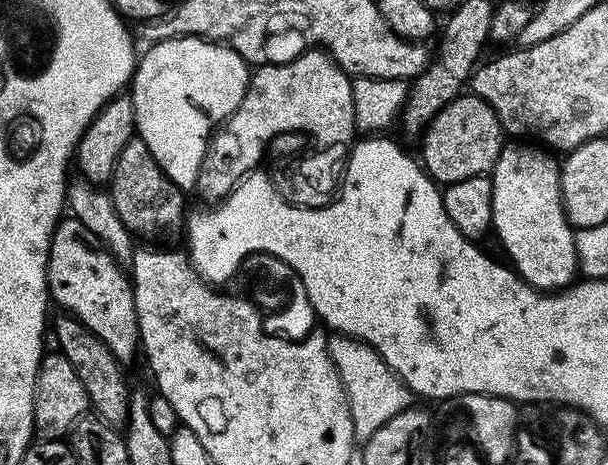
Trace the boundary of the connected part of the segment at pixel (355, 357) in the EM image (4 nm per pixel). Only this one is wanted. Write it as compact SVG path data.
M333 333L328 338L328 355L344 385L357 439L369 438L379 426L386 424L386 420L390 420L395 414L400 414L413 405L412 391L385 364L382 356L378 356L374 348L365 346L356 338Z

